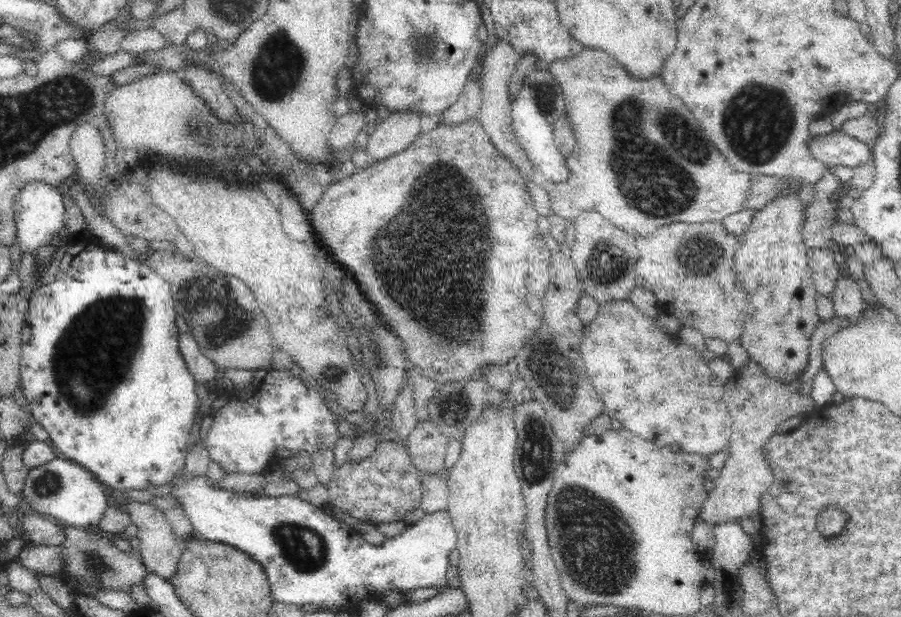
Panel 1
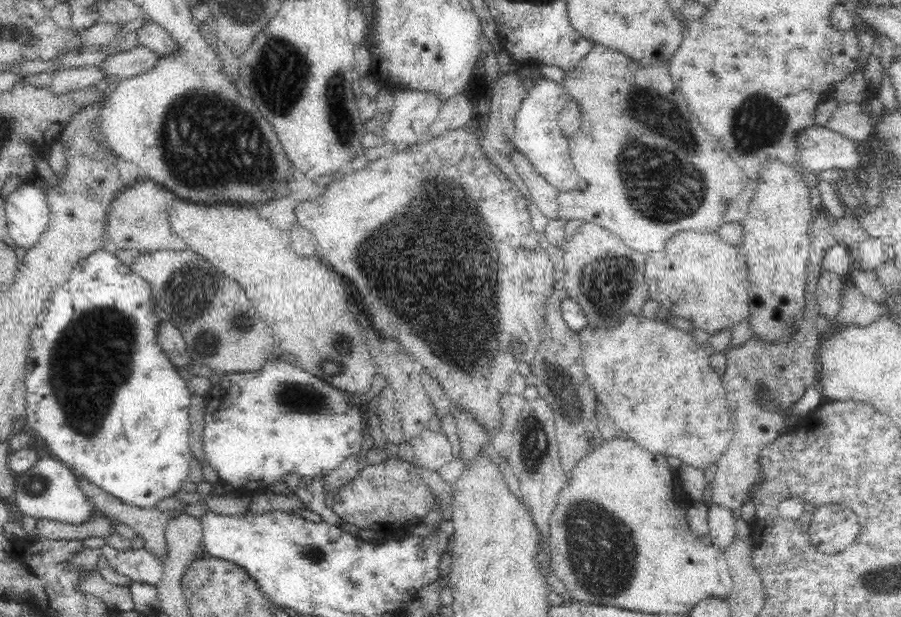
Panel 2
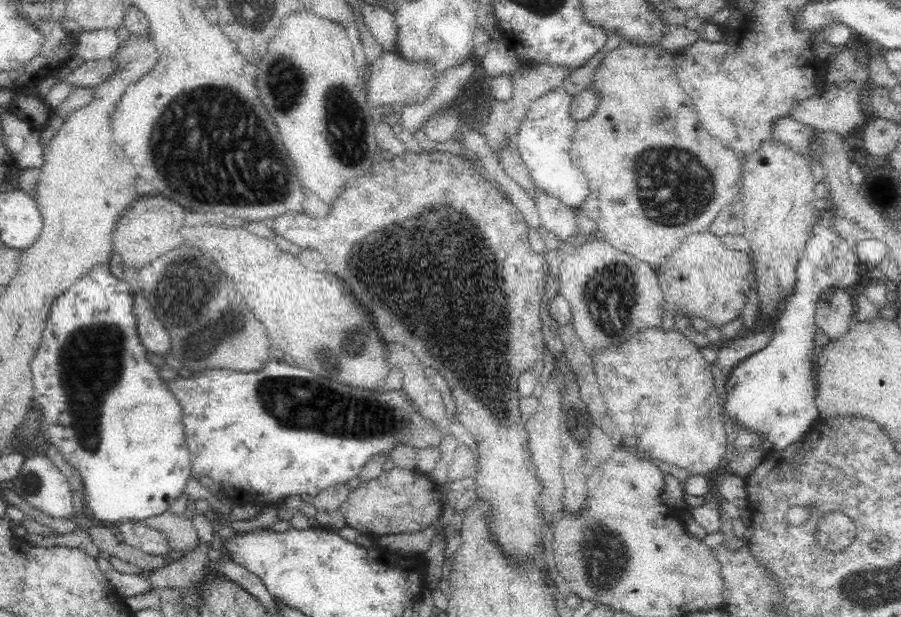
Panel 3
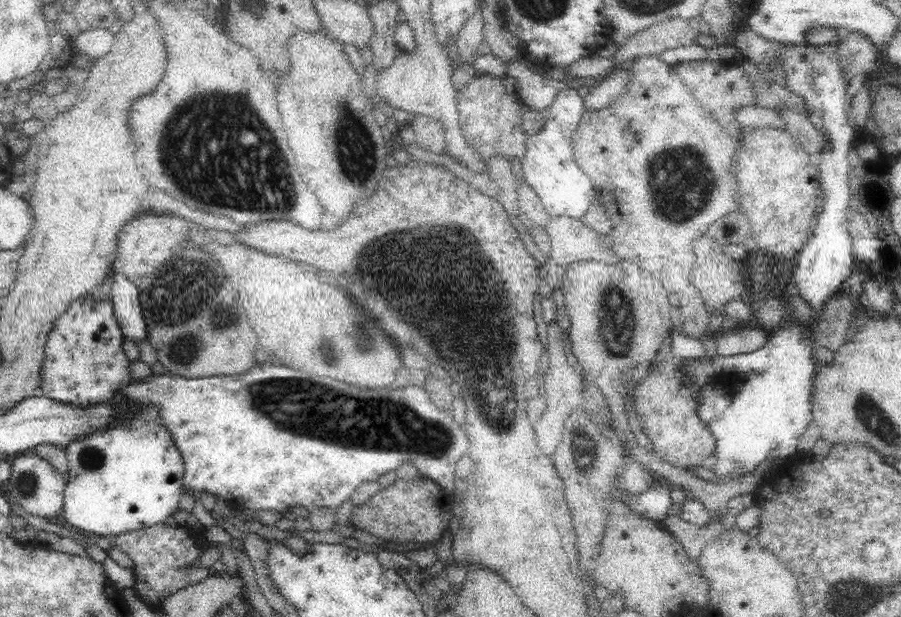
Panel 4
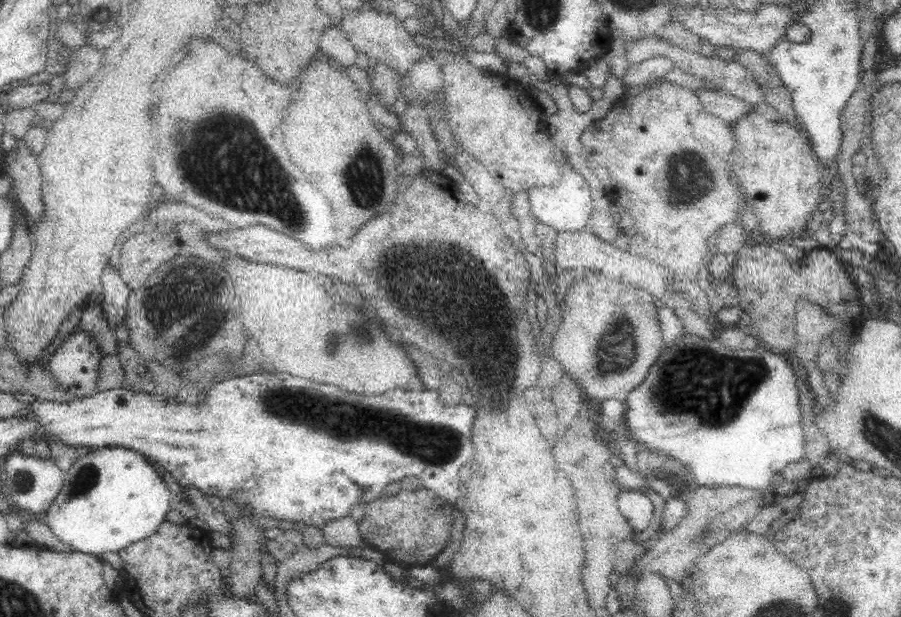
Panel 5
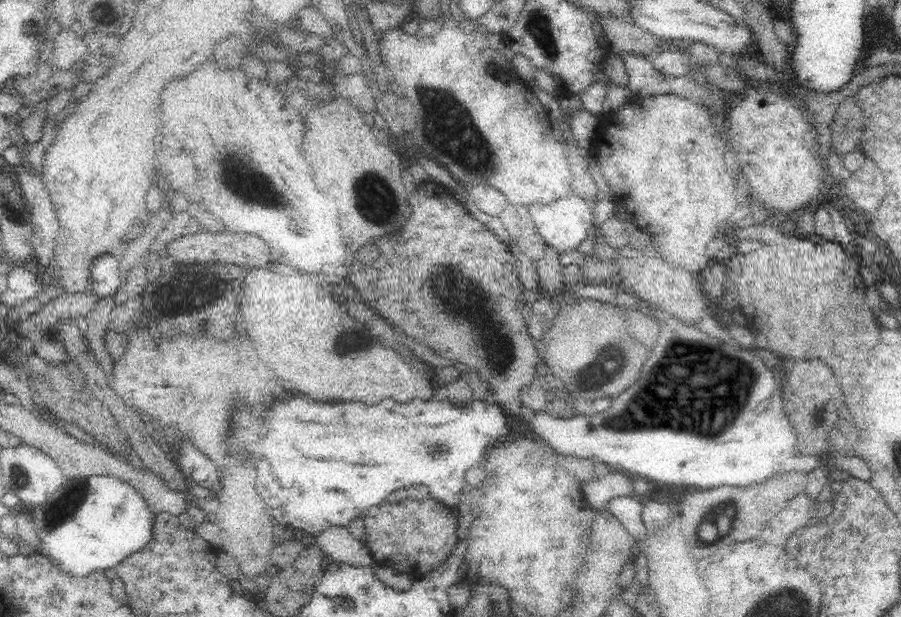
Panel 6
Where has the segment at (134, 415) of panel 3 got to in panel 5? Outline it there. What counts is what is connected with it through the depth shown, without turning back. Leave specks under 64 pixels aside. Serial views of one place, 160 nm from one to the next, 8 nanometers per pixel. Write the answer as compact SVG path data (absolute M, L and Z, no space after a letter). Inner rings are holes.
M74 333L63 340L47 366L61 388L86 397L96 392L102 355L84 333ZM104 447L80 457L66 473L59 494L50 502L46 514L46 525L56 540L74 551L102 559L103 554L118 553L140 539L154 534L169 512L170 493L158 472L146 461L146 457L135 450L124 447Z

